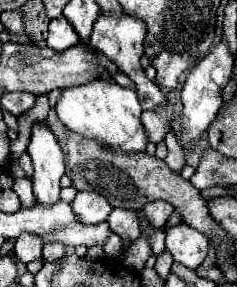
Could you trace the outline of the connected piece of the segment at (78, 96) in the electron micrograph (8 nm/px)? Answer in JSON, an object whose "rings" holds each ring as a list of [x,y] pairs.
{"rings":[[[96,78],[90,84],[64,90],[56,104],[56,112],[68,130],[72,130],[84,138],[96,140],[100,146],[114,148],[124,154],[146,152],[148,134],[140,122],[142,108],[136,98],[136,92],[130,88],[122,88],[114,82]]]}

